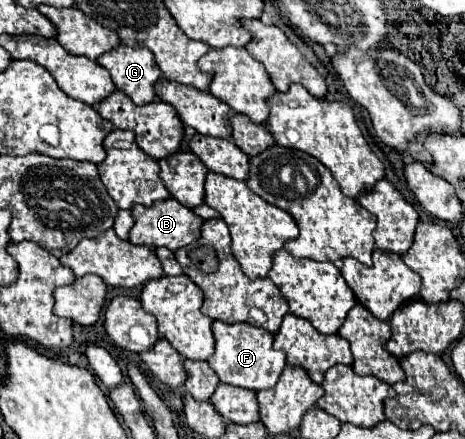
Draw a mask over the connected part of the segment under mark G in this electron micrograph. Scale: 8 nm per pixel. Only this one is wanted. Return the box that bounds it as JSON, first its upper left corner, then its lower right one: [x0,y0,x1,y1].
[96,44,162,104]

